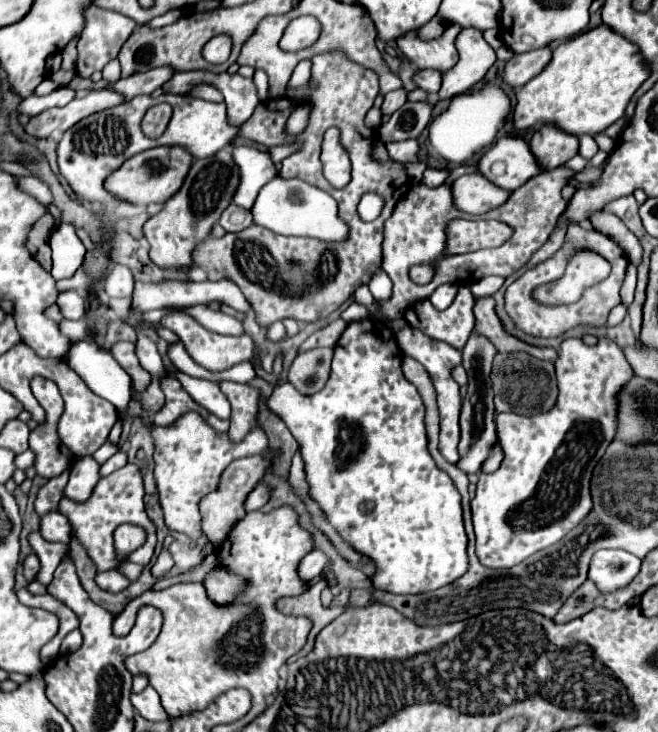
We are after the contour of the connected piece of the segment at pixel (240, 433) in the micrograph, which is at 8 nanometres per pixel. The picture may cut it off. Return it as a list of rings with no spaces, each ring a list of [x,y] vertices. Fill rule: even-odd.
[[[219,382],[221,392],[229,398],[233,416],[231,416],[231,428],[229,428],[229,440],[239,444],[249,430],[257,428],[257,414],[259,414],[259,396],[261,392],[249,384],[237,384],[237,382]]]

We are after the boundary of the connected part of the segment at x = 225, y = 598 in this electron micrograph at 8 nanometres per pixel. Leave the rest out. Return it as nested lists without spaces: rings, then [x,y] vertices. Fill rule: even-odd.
[[[221,568],[211,570],[205,578],[205,584],[209,596],[213,596],[217,604],[227,604],[229,600],[233,600],[233,592],[241,588],[241,580],[237,580],[237,576],[229,576],[229,572],[221,572]]]

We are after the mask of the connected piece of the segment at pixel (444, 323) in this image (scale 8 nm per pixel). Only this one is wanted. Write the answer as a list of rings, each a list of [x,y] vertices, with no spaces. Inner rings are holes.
[[[461,286],[455,302],[439,312],[431,306],[429,300],[419,300],[405,312],[407,322],[421,330],[423,334],[429,334],[431,338],[449,342],[455,348],[463,348],[469,340],[469,334],[473,330],[473,294],[469,286]]]

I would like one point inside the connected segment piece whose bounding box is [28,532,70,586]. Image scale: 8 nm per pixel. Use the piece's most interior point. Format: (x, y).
(50, 554)

